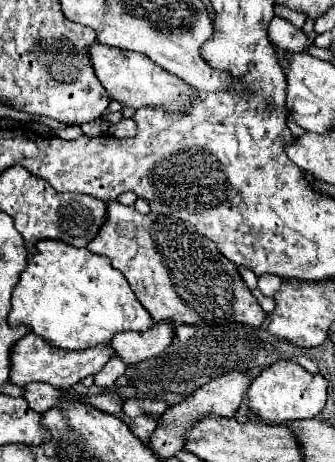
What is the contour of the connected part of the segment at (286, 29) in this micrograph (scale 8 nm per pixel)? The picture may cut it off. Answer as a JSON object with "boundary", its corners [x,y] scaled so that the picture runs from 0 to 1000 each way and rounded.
{"boundary":[[[818,35],[800,61],[800,78],[812,100],[842,104],[854,113],[913,113],[913,100],[931,95],[931,87],[913,82],[913,74],[890,61],[878,61],[860,43]]]}

